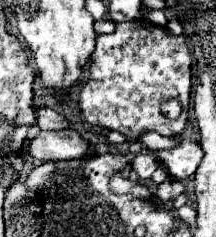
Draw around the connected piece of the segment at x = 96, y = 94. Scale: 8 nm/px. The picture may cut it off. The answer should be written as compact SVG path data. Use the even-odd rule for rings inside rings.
M137 20L137 22L123 22L117 24L113 34L97 36L97 48L91 56L89 66L89 78L87 84L81 90L81 112L85 120L93 126L101 126L107 130L117 130L125 134L131 142L137 140L143 132L159 132L161 136L175 138L183 132L187 122L187 110L189 110L189 94L191 94L191 50L187 46L185 36L175 36L167 28L157 26L149 20ZM177 98L183 104L183 114L177 120L169 120L161 114L159 106L165 100Z

